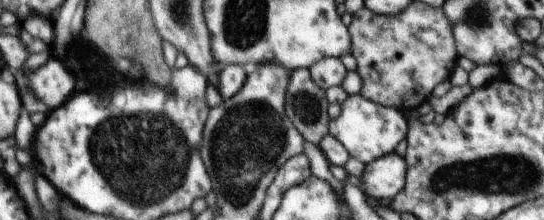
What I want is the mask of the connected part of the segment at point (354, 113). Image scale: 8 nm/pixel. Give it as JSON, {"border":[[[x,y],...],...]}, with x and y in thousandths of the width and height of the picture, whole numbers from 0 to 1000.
{"border":[[[664,427],[642,432],[627,477],[625,527],[618,545],[607,541],[605,609],[629,650],[643,714],[680,745],[728,682],[746,618],[746,555],[739,545],[739,509],[732,509],[732,495],[688,473],[688,459],[673,455]]]}

